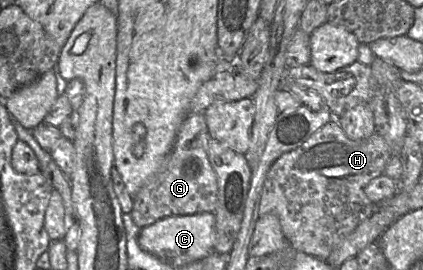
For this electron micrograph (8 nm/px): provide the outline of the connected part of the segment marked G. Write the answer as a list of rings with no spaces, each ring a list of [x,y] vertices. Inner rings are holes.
[[[203,113],[186,116],[178,129],[173,148],[161,168],[132,197],[133,208],[130,214],[138,227],[149,226],[168,216],[215,211],[218,182],[206,151],[209,136]]]

